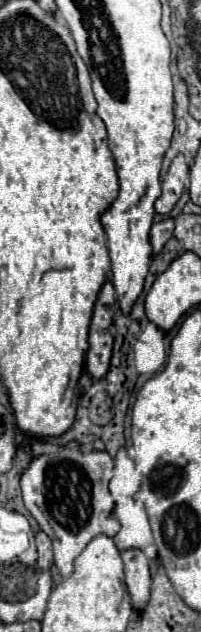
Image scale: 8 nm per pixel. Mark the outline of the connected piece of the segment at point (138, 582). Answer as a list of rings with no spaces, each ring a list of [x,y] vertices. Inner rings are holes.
[[[124,550],[122,560],[124,560],[126,586],[132,596],[132,604],[134,608],[142,608],[150,598],[150,584],[152,584],[148,558],[144,556],[142,550]]]

